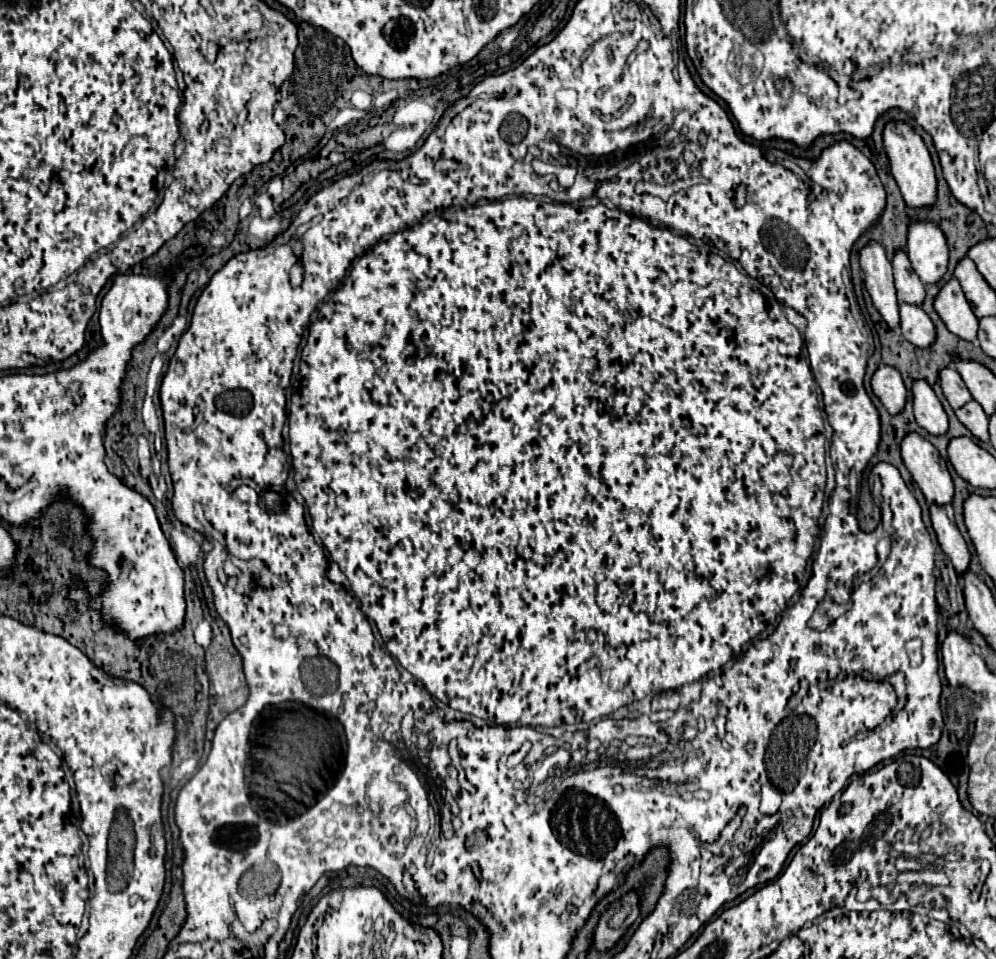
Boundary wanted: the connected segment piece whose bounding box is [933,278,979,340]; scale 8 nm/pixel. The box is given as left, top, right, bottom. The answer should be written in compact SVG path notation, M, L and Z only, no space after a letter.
M951 278L943 284L933 304L949 332L965 340L977 338L979 322L977 316L973 316L973 310L965 300L965 294L961 292L961 284L957 284L957 278Z

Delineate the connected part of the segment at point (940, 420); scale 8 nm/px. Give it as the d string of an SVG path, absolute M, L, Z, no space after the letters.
M913 380L911 392L913 392L913 410L917 424L931 434L945 434L949 426L947 414L939 398L935 396L933 388L925 380Z

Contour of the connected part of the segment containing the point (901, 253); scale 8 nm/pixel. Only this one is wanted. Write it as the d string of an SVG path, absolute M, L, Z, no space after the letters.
M899 248L897 252L893 252L891 264L893 264L897 298L907 304L921 304L925 298L925 288L921 280L917 280L917 274L913 272L913 266L909 264L909 256L905 256L905 250Z

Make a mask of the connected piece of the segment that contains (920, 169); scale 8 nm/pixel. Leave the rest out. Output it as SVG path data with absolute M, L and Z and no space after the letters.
M887 122L883 128L883 144L891 164L891 174L899 184L899 190L905 198L907 206L931 206L937 200L937 180L931 154L923 142L923 138L907 124L907 122Z

